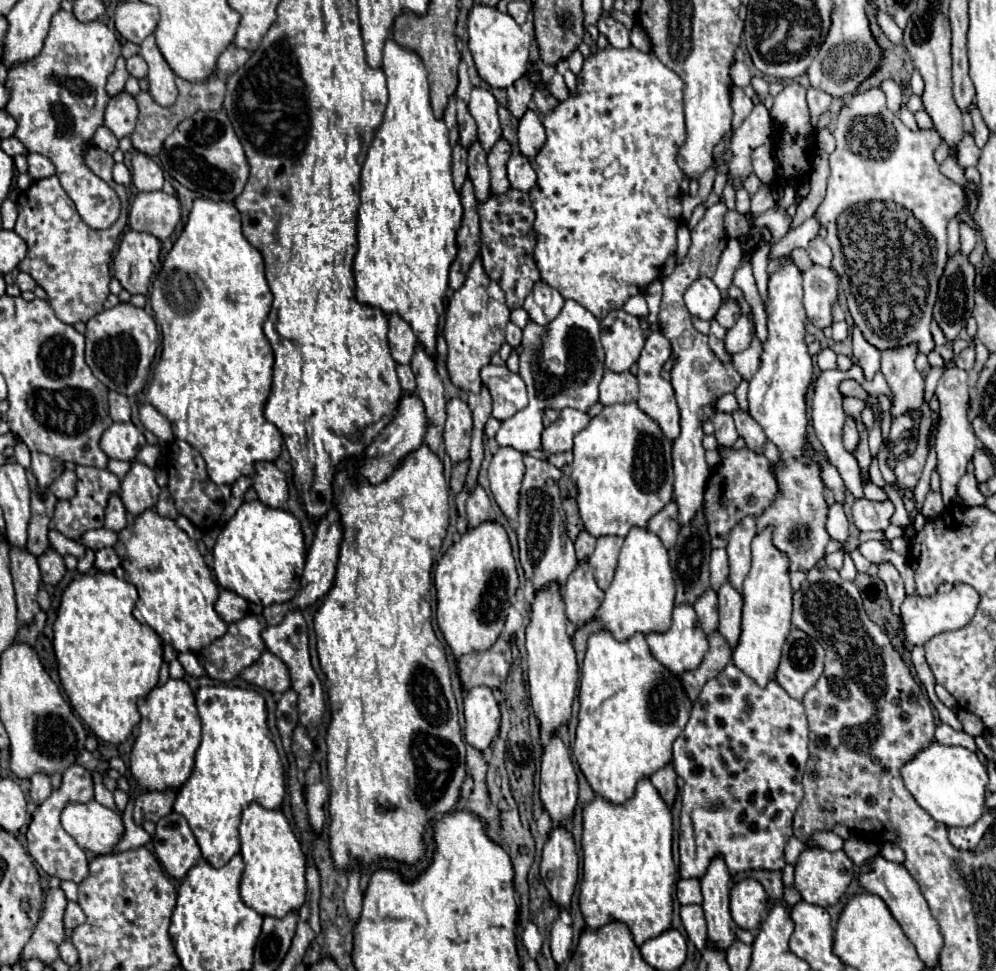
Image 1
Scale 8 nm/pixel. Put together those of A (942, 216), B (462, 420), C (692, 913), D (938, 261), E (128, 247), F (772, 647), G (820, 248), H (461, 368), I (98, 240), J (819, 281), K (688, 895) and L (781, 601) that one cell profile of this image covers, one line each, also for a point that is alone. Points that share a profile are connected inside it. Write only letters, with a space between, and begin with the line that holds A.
A D
B
C
E
F L
G
H
I
J
K

